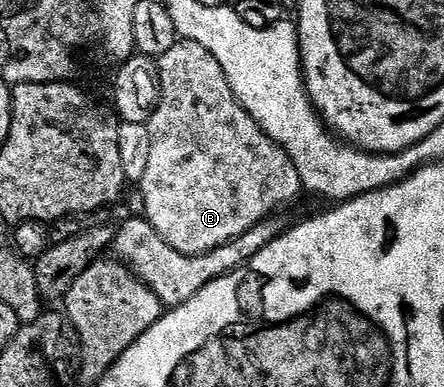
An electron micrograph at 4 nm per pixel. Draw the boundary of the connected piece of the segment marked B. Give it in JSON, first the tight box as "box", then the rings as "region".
{"box":[138,40,302,256],"region":[[[177,40],[174,48],[170,48],[170,52],[166,52],[158,59],[158,69],[160,72],[160,102],[156,105],[154,116],[147,125],[152,137],[150,164],[146,167],[146,176],[138,184],[138,190],[144,197],[142,214],[154,228],[154,232],[158,232],[158,236],[162,236],[162,240],[166,240],[170,244],[170,248],[183,254],[198,256],[242,236],[242,232],[250,232],[250,228],[257,226],[263,218],[273,217],[279,211],[276,210],[279,206],[294,201],[299,194],[302,194],[300,177],[298,168],[294,168],[290,156],[286,156],[286,152],[279,144],[270,136],[266,136],[266,132],[262,132],[262,128],[250,116],[250,112],[246,112],[246,108],[242,108],[242,104],[236,99],[230,88],[230,80],[226,80],[226,72],[222,72],[222,64],[218,64],[218,60],[214,60],[214,56],[210,56],[210,52],[206,52],[206,48],[202,48],[202,44]]]}

